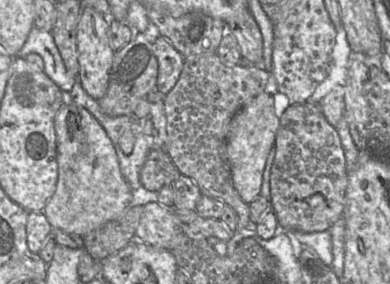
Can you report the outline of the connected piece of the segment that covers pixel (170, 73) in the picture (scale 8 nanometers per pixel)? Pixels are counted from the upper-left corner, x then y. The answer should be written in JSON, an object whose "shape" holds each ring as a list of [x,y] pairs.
{"shape":[[[159,36],[152,44],[158,62],[156,88],[166,95],[177,83],[185,60],[163,36]]]}

